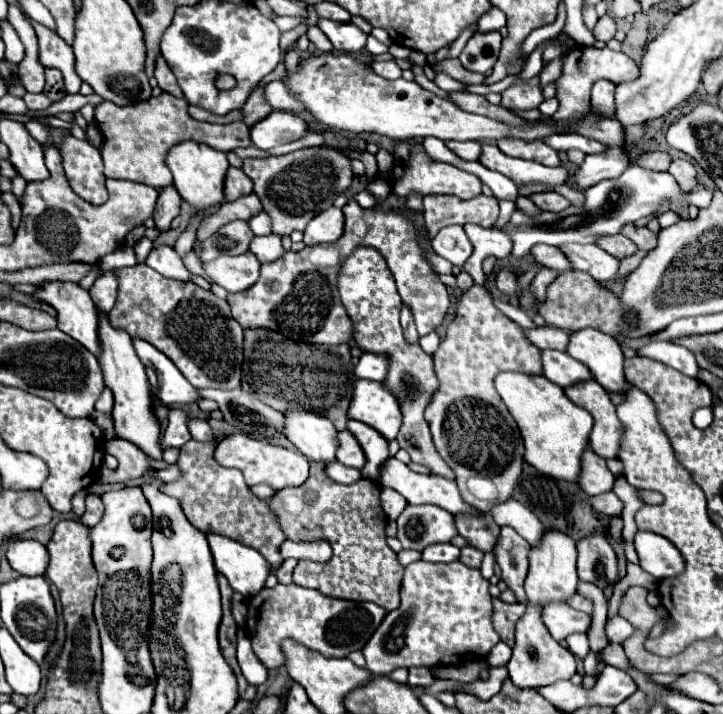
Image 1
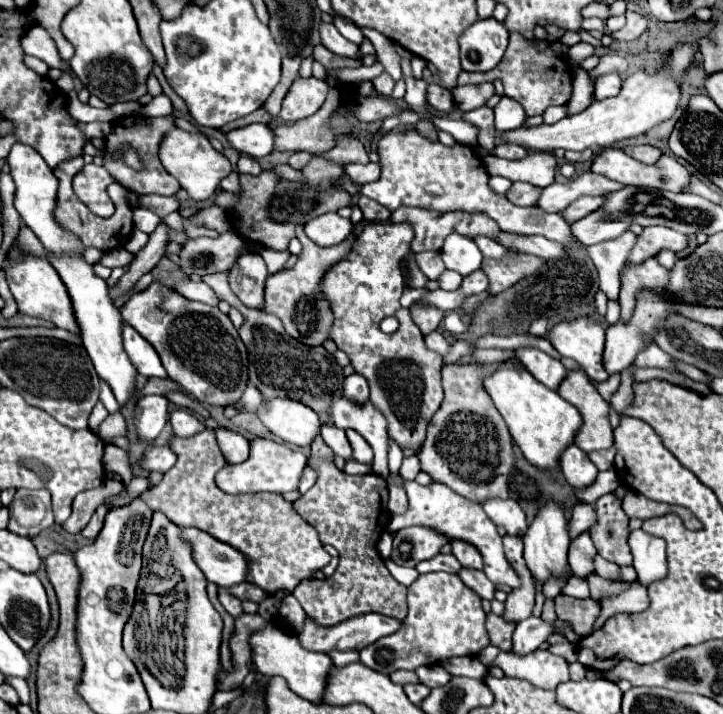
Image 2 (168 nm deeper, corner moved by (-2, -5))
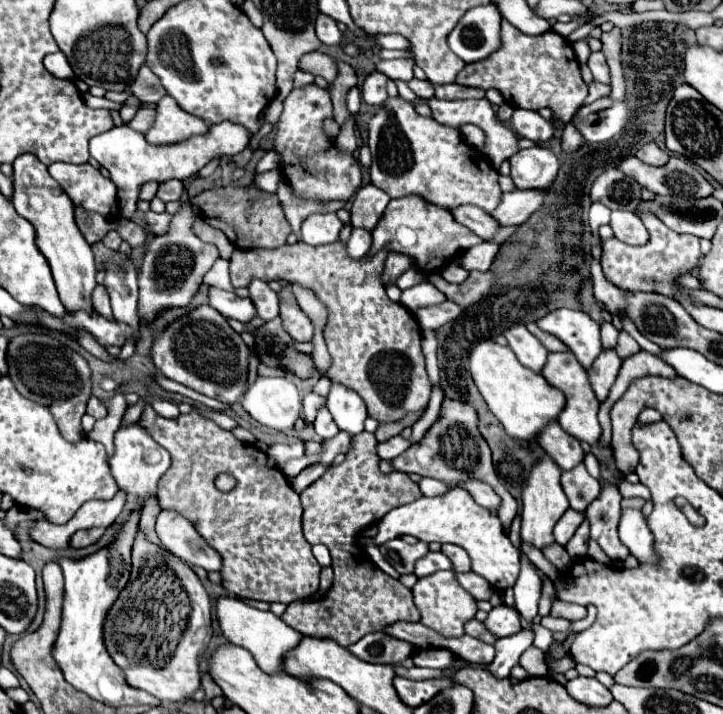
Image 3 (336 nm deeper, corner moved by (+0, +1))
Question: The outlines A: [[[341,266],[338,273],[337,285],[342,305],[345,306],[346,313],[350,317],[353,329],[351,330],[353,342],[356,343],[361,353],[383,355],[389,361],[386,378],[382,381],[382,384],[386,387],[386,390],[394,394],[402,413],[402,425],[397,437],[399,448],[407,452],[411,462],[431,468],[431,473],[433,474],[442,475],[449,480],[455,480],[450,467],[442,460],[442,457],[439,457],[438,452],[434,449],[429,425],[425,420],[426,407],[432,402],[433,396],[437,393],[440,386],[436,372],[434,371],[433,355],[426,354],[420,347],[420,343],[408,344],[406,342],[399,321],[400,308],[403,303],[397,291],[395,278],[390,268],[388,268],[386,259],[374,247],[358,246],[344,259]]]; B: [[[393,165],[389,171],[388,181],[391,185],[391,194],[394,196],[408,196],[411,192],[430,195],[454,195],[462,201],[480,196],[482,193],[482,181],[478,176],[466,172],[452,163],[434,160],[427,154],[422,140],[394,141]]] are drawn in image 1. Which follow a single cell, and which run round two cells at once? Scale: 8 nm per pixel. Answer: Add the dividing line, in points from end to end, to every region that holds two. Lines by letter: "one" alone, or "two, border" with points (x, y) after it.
A: one
B: one

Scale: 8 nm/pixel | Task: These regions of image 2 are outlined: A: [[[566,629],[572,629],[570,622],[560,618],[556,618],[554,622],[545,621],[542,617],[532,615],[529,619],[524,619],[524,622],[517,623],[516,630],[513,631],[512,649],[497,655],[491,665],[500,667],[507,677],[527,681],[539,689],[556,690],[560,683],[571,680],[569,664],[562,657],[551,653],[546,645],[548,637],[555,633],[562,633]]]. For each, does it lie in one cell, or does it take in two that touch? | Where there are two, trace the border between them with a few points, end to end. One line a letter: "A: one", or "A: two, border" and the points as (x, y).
A: two, border (545, 646), (522, 654), (514, 653), (510, 650)

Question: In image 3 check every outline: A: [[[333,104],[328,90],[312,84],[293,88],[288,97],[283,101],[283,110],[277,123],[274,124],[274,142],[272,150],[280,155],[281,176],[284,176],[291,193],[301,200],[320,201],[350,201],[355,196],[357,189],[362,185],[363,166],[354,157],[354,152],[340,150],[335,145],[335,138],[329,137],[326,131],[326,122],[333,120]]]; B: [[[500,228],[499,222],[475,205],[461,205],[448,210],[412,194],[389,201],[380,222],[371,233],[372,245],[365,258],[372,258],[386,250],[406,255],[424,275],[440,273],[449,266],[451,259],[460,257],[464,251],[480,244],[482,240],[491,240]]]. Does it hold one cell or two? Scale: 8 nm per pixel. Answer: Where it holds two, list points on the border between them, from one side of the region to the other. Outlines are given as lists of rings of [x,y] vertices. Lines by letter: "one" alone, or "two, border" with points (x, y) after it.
A: one
B: two, border (450, 210), (449, 213), (458, 222), (475, 232), (482, 239)

